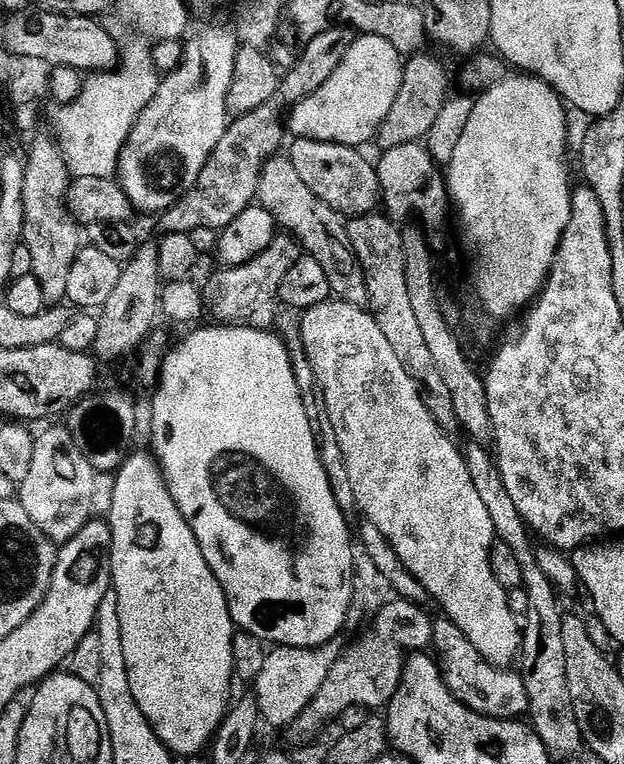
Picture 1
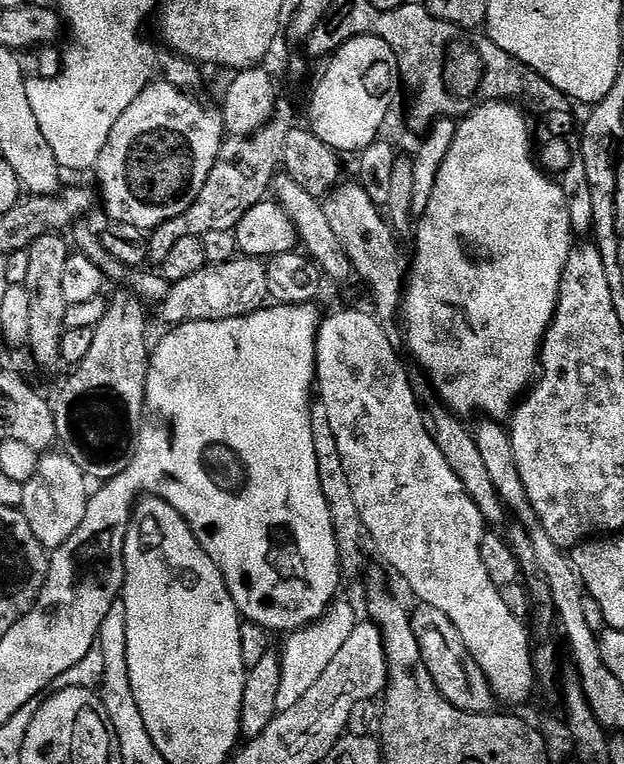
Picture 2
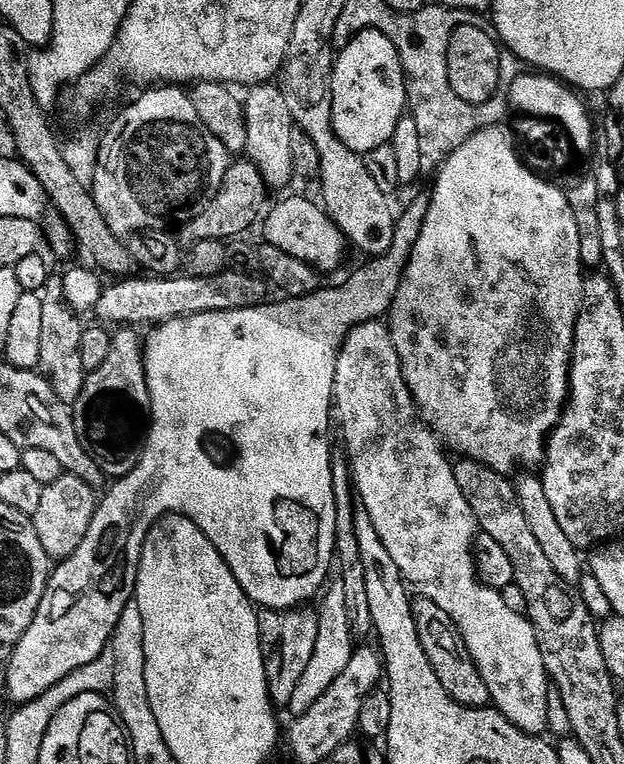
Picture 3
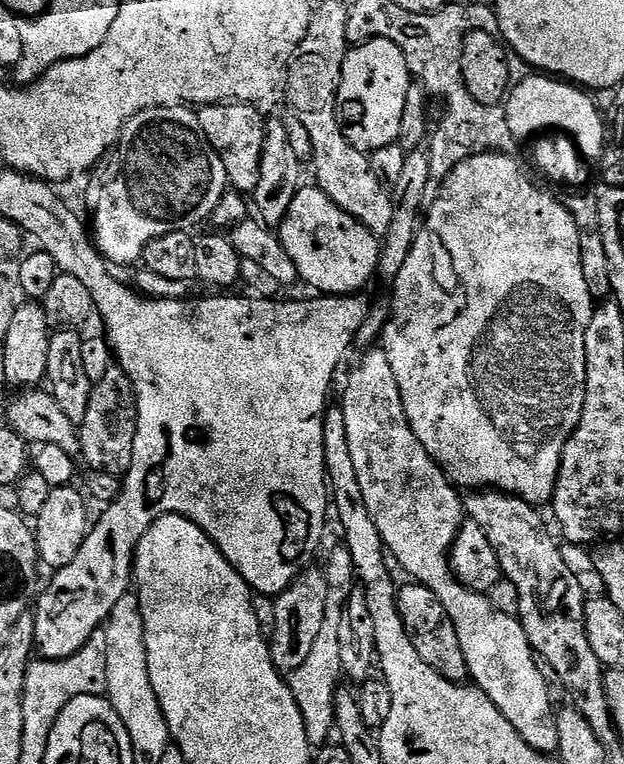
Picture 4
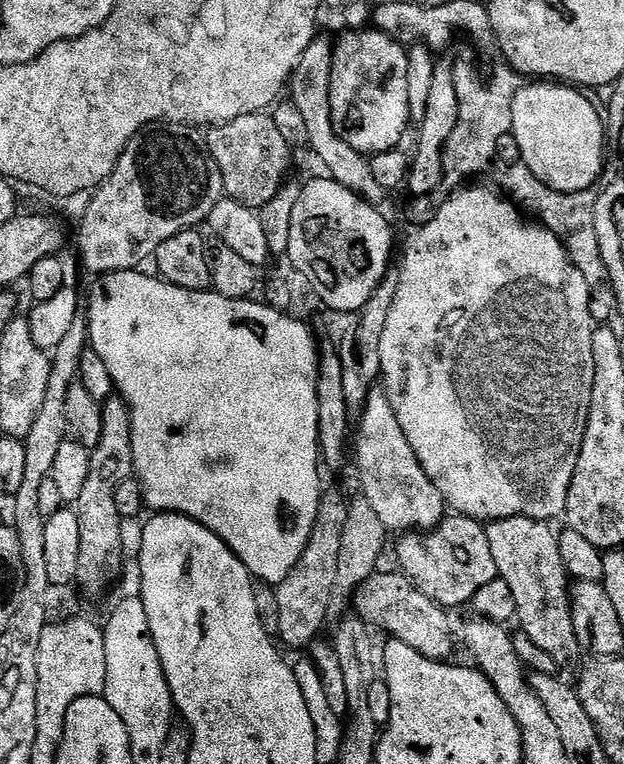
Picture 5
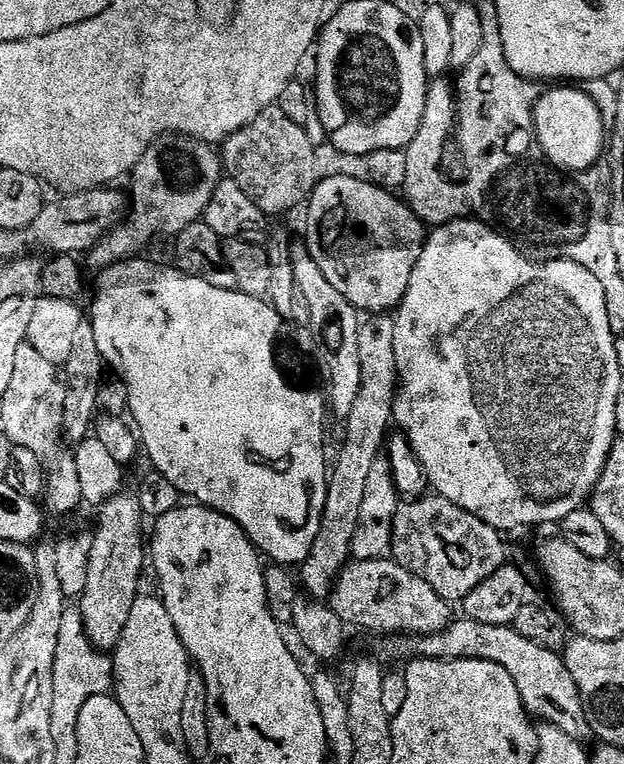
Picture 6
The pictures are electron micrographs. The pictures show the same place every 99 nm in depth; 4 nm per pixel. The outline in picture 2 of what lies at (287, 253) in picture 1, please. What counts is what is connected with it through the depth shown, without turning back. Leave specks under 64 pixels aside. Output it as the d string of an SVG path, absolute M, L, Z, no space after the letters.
M260 258L239 259L208 262L197 273L173 283L159 301L161 318L168 326L186 322L218 322L226 318L242 318L265 307L270 296L267 263Z

